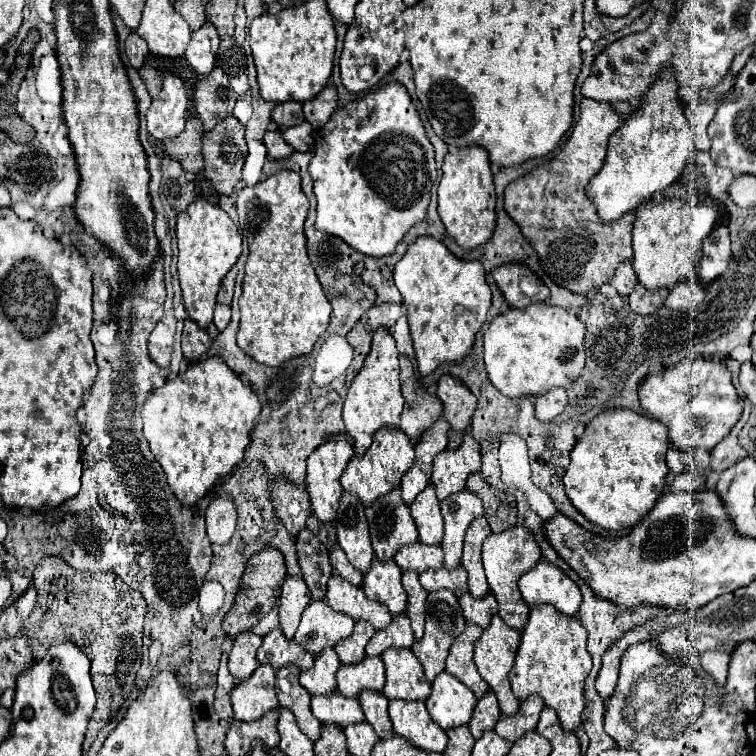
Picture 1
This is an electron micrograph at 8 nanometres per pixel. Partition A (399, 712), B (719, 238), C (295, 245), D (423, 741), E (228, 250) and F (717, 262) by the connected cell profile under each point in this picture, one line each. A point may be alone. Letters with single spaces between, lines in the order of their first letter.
A D
B F
C
E

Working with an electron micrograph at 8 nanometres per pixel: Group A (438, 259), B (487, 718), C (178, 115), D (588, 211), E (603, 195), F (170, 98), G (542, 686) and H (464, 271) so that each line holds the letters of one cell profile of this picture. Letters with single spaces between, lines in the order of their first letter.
A H
B
C F
D
E
G

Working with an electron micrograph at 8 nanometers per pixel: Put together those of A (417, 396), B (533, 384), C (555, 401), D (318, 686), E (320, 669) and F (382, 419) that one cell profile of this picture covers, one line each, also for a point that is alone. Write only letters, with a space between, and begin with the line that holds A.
A
B
C
D E
F

